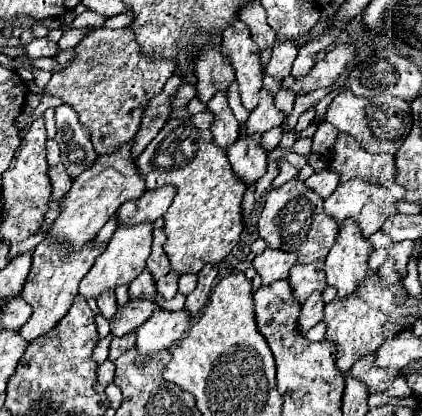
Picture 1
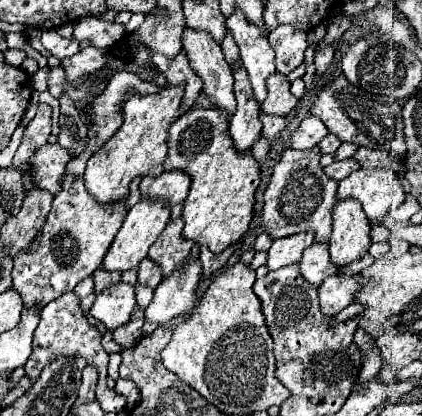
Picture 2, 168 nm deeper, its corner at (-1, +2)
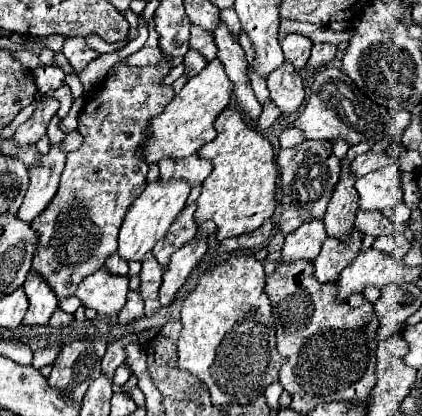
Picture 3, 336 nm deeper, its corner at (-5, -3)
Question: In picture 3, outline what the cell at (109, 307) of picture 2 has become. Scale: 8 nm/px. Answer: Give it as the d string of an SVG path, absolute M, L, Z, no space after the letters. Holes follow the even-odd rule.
M101 267L95 273L87 275L75 291L83 307L91 307L99 315L107 317L115 317L121 311L127 293L129 293L129 279L111 275L107 267Z

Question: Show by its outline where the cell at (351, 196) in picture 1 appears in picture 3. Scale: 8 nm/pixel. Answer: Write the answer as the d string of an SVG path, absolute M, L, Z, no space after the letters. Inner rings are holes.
M397 163L377 169L357 179L355 189L359 193L359 209L385 211L403 203L401 169Z

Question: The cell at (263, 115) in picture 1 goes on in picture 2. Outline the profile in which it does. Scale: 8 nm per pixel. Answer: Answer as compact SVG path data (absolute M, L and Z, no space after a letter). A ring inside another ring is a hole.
M273 74L267 78L267 88L269 94L265 98L265 102L261 104L261 112L263 114L277 114L277 116L287 116L293 106L297 104L297 98L291 96L289 92L289 82L285 80L283 74Z

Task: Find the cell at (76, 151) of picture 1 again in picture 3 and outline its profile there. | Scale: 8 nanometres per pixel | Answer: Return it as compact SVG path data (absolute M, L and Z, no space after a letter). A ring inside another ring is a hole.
M63 85L63 87L55 89L55 91L51 91L49 95L51 95L51 97L55 97L55 99L59 99L61 107L59 107L57 115L59 115L59 117L65 117L65 115L69 113L69 109L71 109L71 103L73 103L73 97L71 97L71 89L69 89L67 85Z

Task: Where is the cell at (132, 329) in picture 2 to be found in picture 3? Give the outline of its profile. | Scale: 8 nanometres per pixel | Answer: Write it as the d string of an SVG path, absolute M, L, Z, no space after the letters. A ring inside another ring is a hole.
M137 289L137 291L129 291L127 303L125 303L123 309L119 311L117 321L119 321L121 325L127 325L127 323L131 323L133 319L139 319L139 317L143 317L143 299L141 299L141 293L139 293L139 289Z

